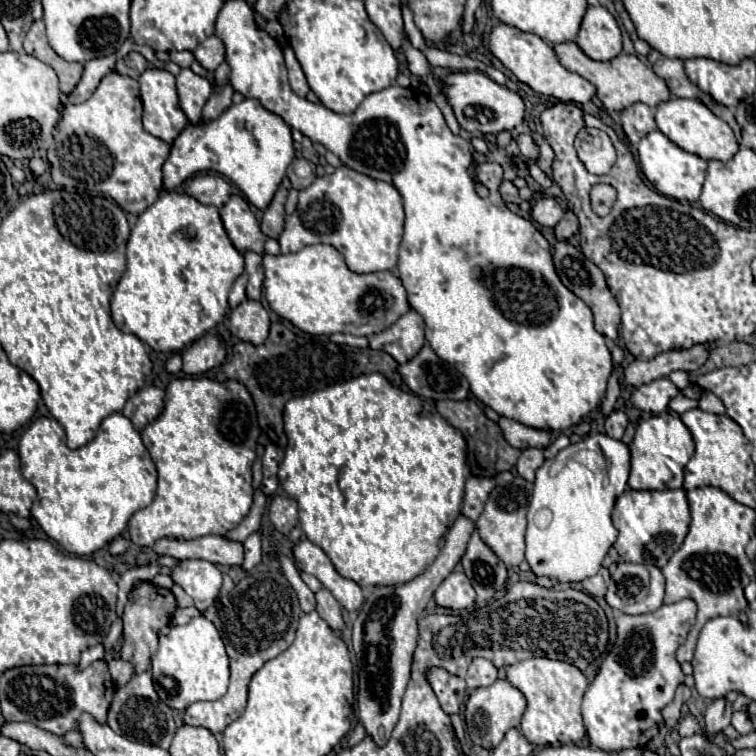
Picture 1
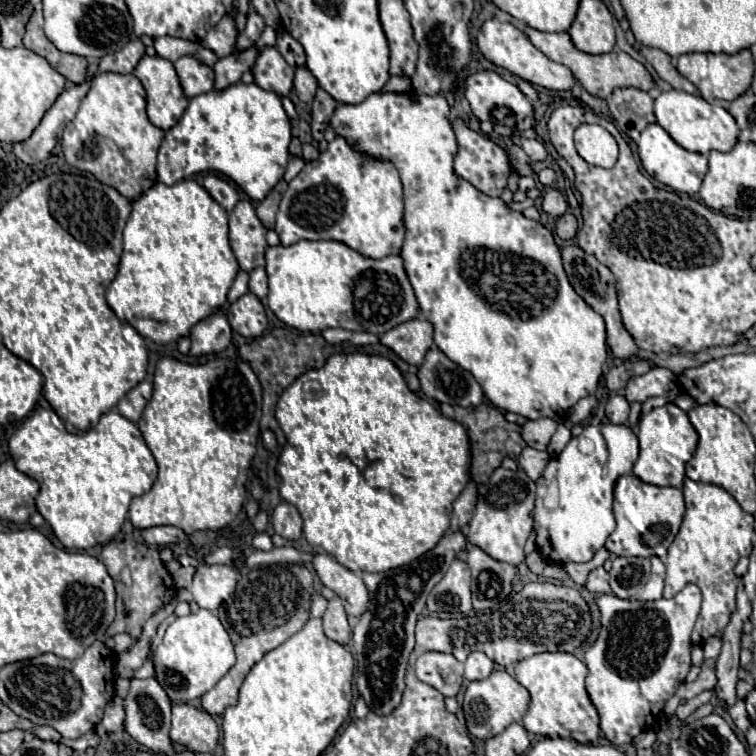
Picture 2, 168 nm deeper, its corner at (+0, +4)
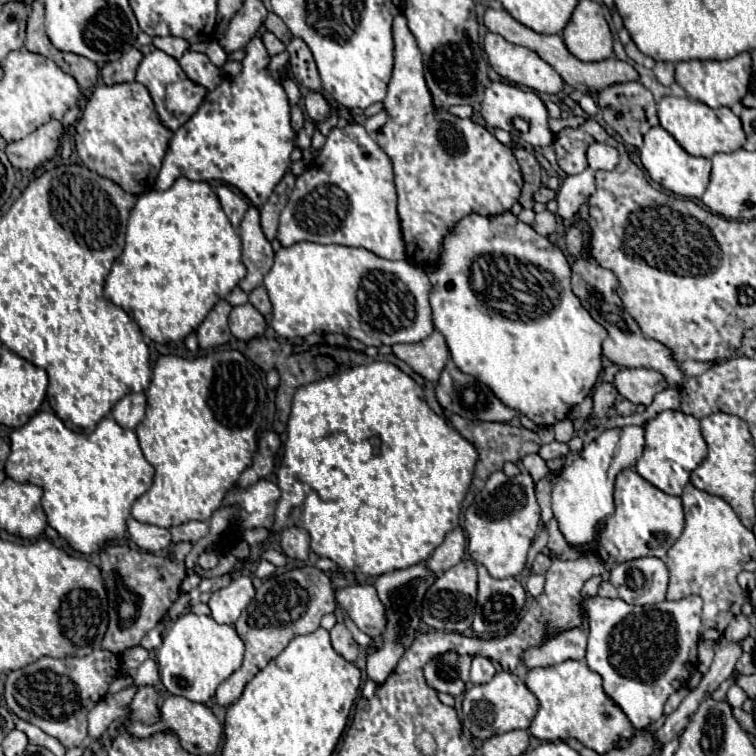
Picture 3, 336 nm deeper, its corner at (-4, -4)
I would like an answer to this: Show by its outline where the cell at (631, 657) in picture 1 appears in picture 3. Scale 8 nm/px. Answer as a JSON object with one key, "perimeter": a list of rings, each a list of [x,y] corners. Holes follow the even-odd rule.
{"perimeter":[[[690,595],[678,601],[660,601],[654,605],[628,605],[622,599],[592,597],[584,599],[584,611],[590,619],[586,663],[600,673],[604,691],[626,711],[634,727],[644,729],[662,717],[666,699],[690,679],[696,669],[696,647],[700,641],[702,599]]]}

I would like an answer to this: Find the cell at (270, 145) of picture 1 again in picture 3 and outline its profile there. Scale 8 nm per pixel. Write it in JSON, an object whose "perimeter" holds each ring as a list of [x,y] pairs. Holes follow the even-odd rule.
{"perimeter":[[[254,37],[246,47],[246,57],[242,61],[244,69],[236,77],[224,77],[222,83],[210,91],[202,103],[202,107],[184,123],[172,137],[170,149],[164,157],[160,175],[156,179],[154,189],[168,189],[180,175],[192,181],[224,181],[238,187],[254,207],[262,207],[270,197],[276,183],[284,177],[290,165],[290,153],[294,149],[294,131],[290,125],[290,103],[284,93],[284,87],[278,79],[268,71],[270,55],[260,37]]]}

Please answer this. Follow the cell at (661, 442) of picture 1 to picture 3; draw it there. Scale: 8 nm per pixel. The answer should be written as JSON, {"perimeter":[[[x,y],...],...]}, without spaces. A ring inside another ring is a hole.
{"perimeter":[[[662,411],[644,425],[646,447],[636,463],[636,471],[654,487],[668,495],[682,495],[684,485],[690,481],[690,473],[704,461],[708,449],[700,433],[700,421],[692,415],[678,411]]]}

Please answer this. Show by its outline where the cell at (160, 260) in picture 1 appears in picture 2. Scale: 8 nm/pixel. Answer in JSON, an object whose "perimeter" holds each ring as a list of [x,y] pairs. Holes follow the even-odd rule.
{"perimeter":[[[192,179],[172,187],[154,183],[132,203],[132,213],[124,229],[124,251],[118,273],[106,289],[106,301],[116,317],[132,325],[142,337],[154,343],[170,343],[188,337],[190,329],[208,315],[222,309],[228,301],[228,289],[238,273],[238,261],[228,243],[228,213],[220,207],[202,185]]]}

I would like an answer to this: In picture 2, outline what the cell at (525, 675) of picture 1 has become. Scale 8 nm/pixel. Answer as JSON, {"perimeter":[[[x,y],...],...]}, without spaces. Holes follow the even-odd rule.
{"perimeter":[[[538,653],[516,663],[514,679],[528,689],[532,701],[524,715],[524,729],[542,737],[576,739],[580,743],[594,743],[600,735],[598,713],[590,703],[584,677],[588,667],[570,653]]]}

